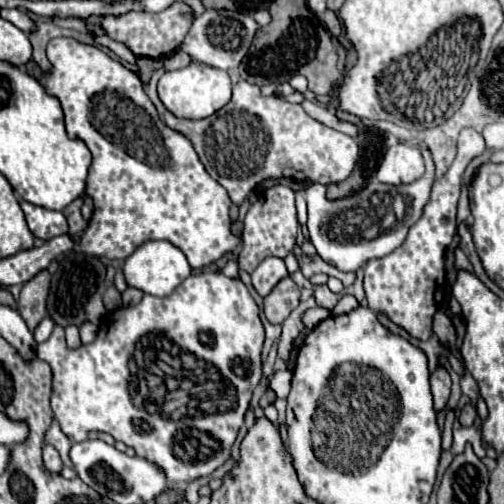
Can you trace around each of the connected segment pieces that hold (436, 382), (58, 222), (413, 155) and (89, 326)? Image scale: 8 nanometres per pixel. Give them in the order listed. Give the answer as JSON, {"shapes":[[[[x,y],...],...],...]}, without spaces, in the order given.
{"shapes":[[[[437,368],[431,374],[431,392],[433,392],[433,398],[435,398],[435,410],[437,412],[445,410],[447,400],[449,400],[449,390],[451,390],[449,374],[443,368]]],[[[21,202],[23,212],[27,216],[27,224],[29,230],[43,240],[55,238],[57,234],[65,234],[67,228],[67,220],[63,216],[63,212],[55,212],[55,210],[45,210],[41,206],[33,206],[29,202]]],[[[399,142],[389,146],[377,170],[377,180],[385,184],[411,184],[425,174],[423,156],[411,144]]],[[[84,322],[80,326],[80,338],[83,345],[93,342],[97,335],[98,326],[91,322]]]]}

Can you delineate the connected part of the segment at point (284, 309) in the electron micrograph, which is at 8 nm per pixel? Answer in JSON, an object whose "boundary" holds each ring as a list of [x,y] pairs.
{"boundary":[[[287,276],[283,278],[269,296],[265,296],[265,316],[271,324],[281,324],[293,308],[299,304],[299,288],[297,284]]]}

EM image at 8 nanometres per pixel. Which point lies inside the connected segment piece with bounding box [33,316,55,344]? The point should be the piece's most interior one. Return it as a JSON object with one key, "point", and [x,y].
{"point":[44,330]}

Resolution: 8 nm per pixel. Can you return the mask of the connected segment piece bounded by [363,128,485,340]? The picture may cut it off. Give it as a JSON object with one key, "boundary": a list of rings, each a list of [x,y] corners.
{"boundary":[[[467,128],[459,134],[457,156],[443,178],[437,178],[431,186],[431,198],[423,206],[421,218],[409,228],[405,242],[383,258],[369,260],[365,266],[365,294],[367,306],[391,318],[397,326],[403,326],[411,336],[427,340],[433,334],[431,320],[445,298],[445,252],[453,240],[457,222],[457,200],[461,188],[461,174],[467,164],[485,150],[485,140],[479,132]]]}

